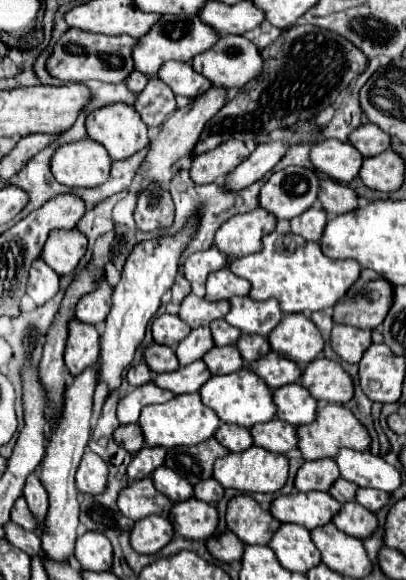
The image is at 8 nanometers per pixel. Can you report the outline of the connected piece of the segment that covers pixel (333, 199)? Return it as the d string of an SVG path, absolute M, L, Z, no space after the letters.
M321 180L319 202L329 216L337 216L357 208L357 194L347 184L335 180Z

